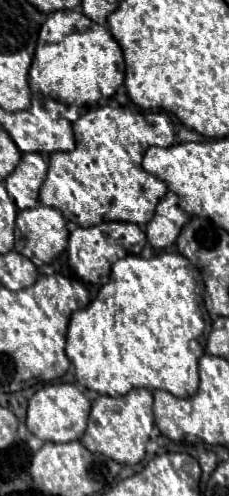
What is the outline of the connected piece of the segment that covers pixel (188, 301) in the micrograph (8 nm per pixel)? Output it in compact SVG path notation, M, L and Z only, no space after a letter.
M164 252L164 254L158 254L150 260L142 258L142 256L128 256L128 258L122 258L118 260L114 266L112 266L112 274L110 274L110 282L106 286L100 288L98 296L84 308L84 310L76 310L72 316L70 316L70 326L68 326L68 336L66 336L66 354L70 358L70 362L74 364L76 368L76 380L78 384L90 388L90 390L96 390L98 394L104 394L104 396L124 396L128 394L132 388L148 388L148 390L166 390L178 398L188 398L188 396L194 396L196 390L198 390L198 360L200 356L204 354L206 350L206 336L208 336L208 330L210 330L210 322L206 318L206 309L204 302L202 302L201 294L202 290L196 280L190 276L188 272L188 260L180 254L172 254L172 252Z

